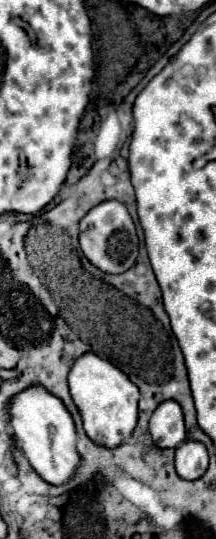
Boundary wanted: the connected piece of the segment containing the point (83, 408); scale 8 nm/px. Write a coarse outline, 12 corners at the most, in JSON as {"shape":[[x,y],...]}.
{"shape":[[85,352],[69,372],[83,428],[115,448],[137,426],[137,386]]}

